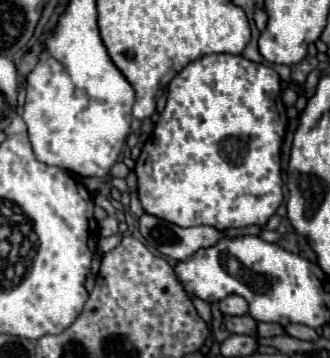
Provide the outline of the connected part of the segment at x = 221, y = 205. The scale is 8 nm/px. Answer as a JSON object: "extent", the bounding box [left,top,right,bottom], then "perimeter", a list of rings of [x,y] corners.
{"extent":[135,54,287,230],"perimeter":[[[209,54],[201,60],[195,60],[191,64],[187,64],[169,84],[169,96],[167,96],[167,104],[161,112],[161,118],[153,130],[153,134],[147,138],[147,142],[143,144],[141,156],[137,158],[135,164],[135,174],[137,174],[137,194],[139,200],[145,208],[147,214],[153,214],[161,220],[173,222],[177,226],[213,226],[217,230],[239,230],[239,228],[247,228],[247,226],[265,226],[267,220],[277,212],[279,204],[283,202],[283,180],[281,180],[281,144],[285,138],[285,130],[287,130],[287,112],[281,100],[281,80],[279,74],[263,64],[255,64],[243,56],[233,56],[233,54]]]}

